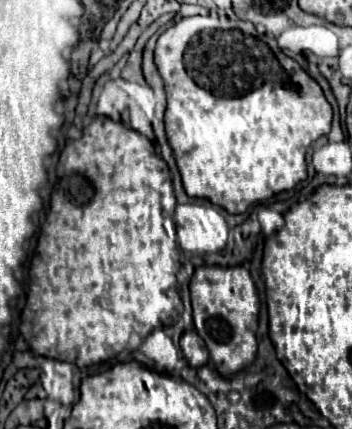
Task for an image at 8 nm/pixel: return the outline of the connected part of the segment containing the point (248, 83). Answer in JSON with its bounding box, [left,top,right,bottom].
[154,16,332,214]

